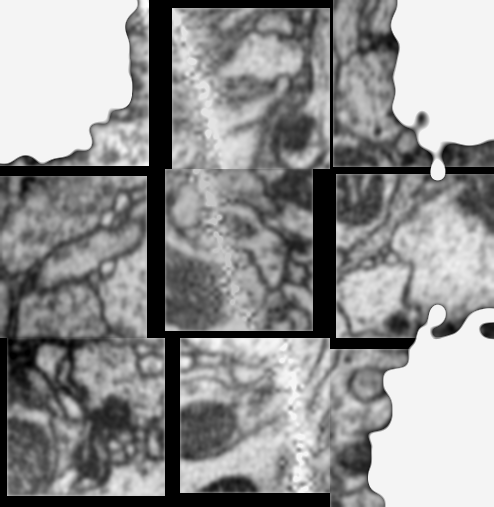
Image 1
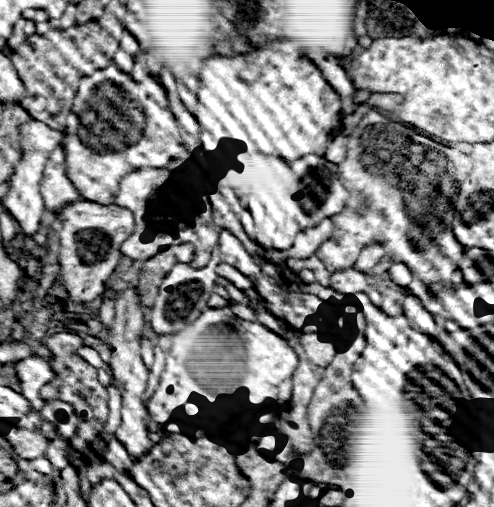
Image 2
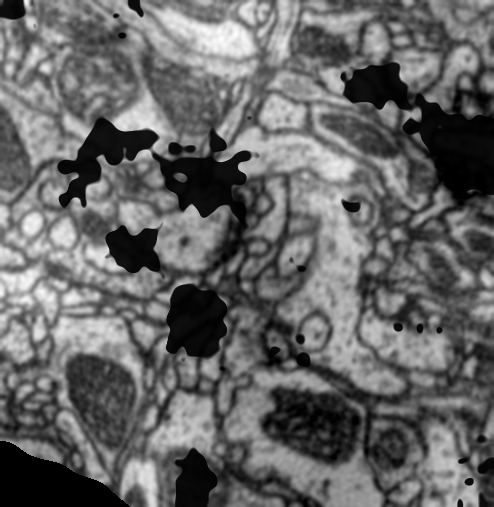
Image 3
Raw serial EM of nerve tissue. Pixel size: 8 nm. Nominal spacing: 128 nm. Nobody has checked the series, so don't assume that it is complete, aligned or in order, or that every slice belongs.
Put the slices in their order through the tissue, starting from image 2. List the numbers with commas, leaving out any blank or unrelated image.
2, 1, 3

